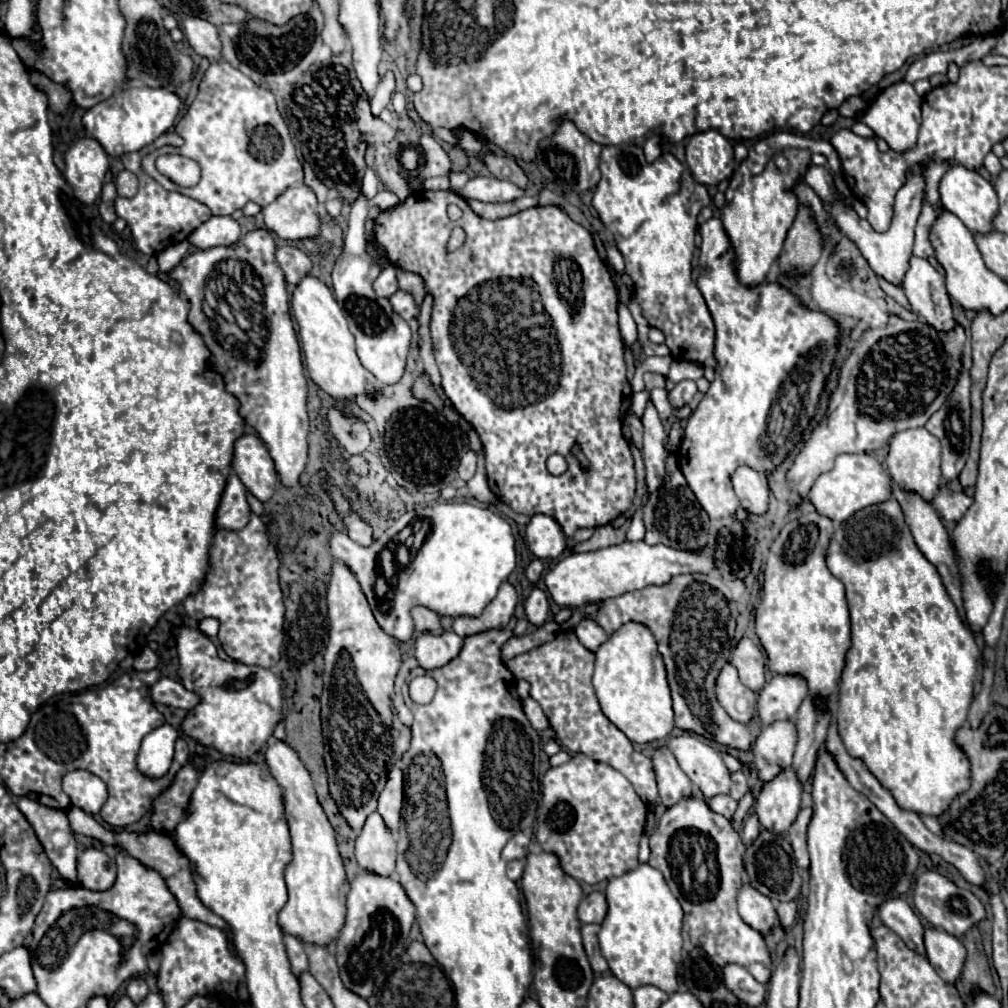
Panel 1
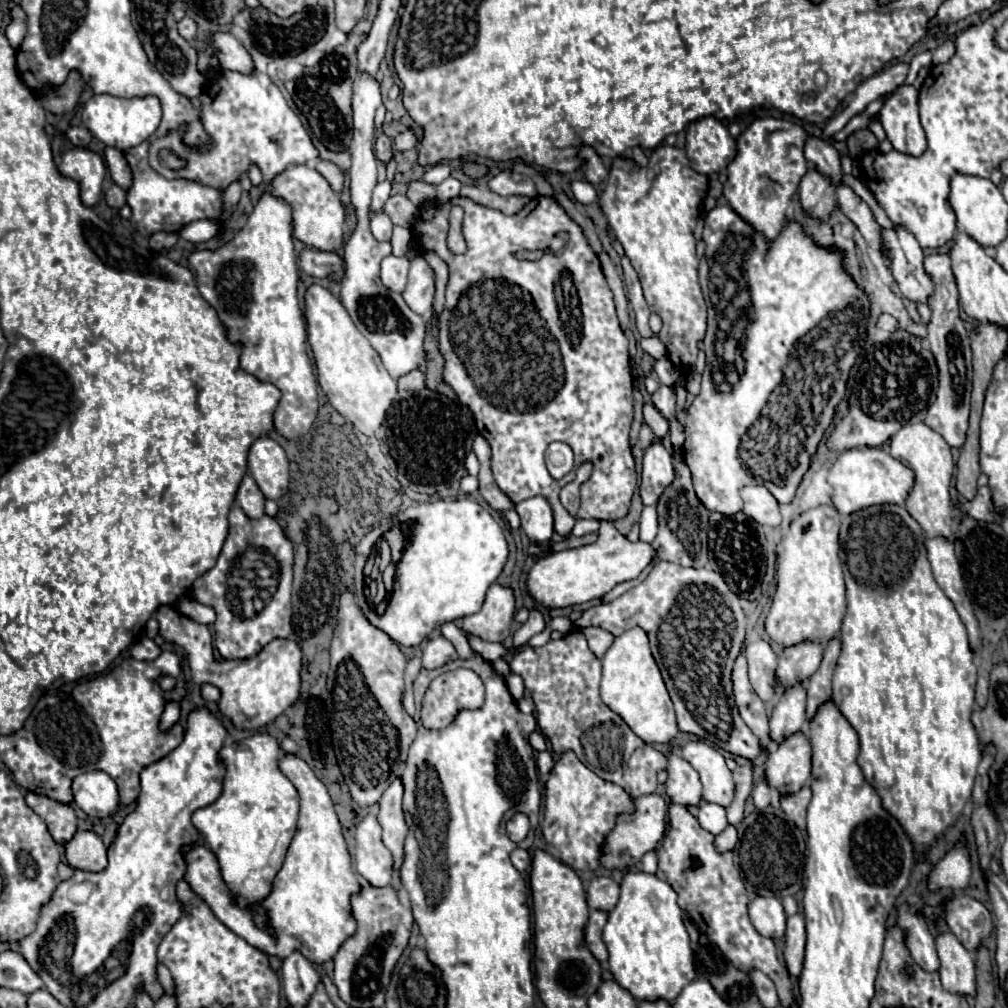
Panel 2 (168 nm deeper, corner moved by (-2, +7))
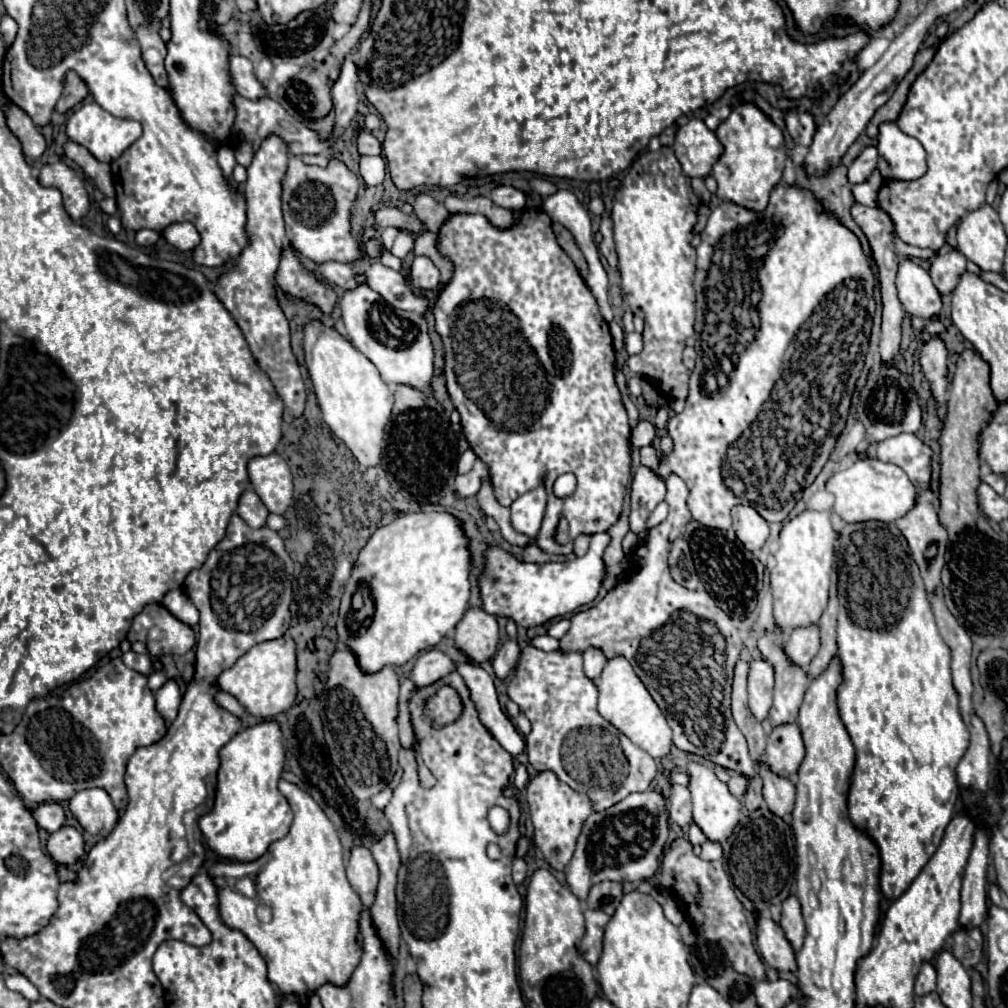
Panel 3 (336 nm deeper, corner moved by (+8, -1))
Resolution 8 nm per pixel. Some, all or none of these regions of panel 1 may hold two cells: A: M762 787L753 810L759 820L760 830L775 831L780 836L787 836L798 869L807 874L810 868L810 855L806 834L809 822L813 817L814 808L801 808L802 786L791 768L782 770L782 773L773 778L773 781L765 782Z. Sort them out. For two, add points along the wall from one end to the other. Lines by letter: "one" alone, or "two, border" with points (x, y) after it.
A: two, border (801, 808), (790, 824), (787, 835)

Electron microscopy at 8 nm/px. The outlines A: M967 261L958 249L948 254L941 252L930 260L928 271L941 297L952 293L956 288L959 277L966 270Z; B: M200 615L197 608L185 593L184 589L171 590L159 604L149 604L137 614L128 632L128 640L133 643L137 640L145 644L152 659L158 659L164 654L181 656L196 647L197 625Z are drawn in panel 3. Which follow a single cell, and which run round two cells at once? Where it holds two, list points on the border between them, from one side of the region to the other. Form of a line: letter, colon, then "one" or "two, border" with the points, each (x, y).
A: one
B: two, border (162, 603), (172, 615), (194, 628)

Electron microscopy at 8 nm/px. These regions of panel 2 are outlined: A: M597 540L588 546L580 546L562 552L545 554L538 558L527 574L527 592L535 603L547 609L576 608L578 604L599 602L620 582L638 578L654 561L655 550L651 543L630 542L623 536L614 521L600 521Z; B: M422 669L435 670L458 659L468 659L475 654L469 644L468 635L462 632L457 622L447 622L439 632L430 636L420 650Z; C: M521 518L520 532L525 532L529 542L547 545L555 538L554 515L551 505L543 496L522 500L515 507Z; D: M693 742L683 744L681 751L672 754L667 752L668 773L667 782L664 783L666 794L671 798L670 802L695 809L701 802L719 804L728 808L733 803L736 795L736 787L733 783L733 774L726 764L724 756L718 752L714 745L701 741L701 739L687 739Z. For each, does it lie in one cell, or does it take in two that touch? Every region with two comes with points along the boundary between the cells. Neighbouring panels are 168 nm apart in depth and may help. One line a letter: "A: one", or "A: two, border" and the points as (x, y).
A: one
B: two, border (437, 633), (441, 634), (454, 647), (458, 658)
C: one
D: two, border (680, 753), (698, 775), (701, 783), (702, 801)

